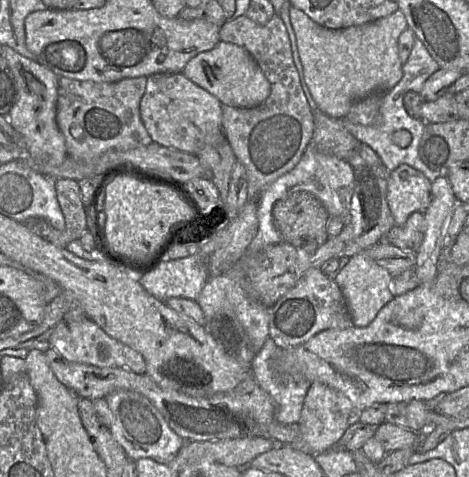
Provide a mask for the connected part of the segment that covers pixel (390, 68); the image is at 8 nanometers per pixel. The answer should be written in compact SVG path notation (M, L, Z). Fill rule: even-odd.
M293 6L289 17L296 38L297 50L304 80L318 109L325 114L345 120L352 105L374 92L388 92L401 79L403 64L398 54L398 39L407 29L407 20L401 10L374 22L343 29L329 29L311 20L303 11Z

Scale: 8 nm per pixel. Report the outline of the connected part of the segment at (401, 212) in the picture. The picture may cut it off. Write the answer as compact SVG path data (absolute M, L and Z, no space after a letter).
M402 164L390 171L387 201L395 224L403 225L414 212L424 212L429 205L431 182L418 170Z

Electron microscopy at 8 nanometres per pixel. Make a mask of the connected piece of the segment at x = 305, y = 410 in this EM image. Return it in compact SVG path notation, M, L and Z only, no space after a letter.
M319 382L310 383L304 398L301 417L297 423L300 435L294 443L287 445L311 456L335 447L348 428L353 410L353 403L343 393Z

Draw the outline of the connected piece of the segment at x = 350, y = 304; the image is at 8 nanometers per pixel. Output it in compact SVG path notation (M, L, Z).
M365 251L350 257L347 264L339 270L333 280L343 293L353 325L356 327L368 326L381 308L394 297L392 274L379 266Z

